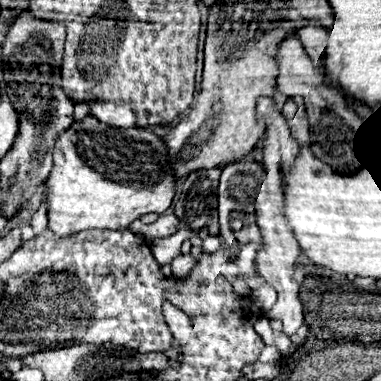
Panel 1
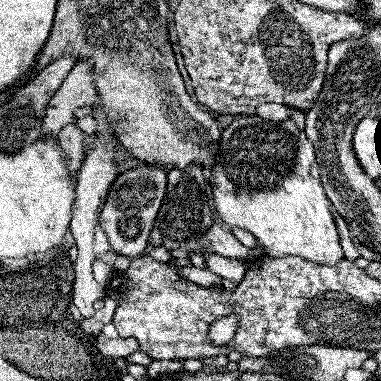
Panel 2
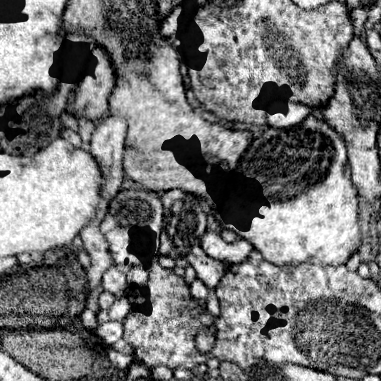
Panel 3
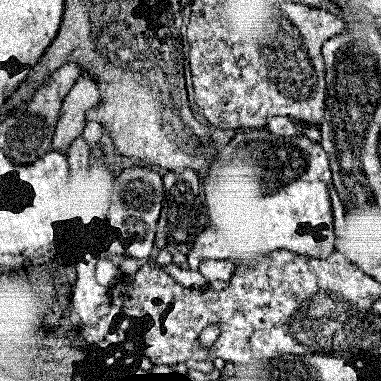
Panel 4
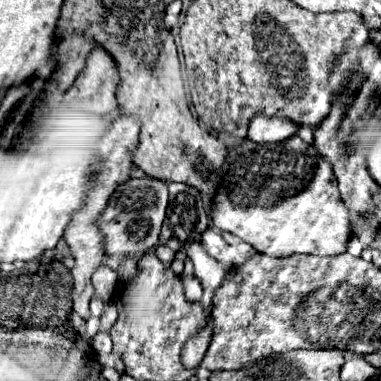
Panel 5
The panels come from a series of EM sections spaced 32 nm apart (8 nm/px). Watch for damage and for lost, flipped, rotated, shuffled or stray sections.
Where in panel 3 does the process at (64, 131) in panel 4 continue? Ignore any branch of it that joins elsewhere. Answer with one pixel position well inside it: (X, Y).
(91, 101)

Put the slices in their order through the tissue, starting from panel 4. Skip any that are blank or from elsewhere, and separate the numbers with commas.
4, 2, 1, 5, 3

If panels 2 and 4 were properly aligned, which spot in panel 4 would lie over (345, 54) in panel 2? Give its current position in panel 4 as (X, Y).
(338, 54)

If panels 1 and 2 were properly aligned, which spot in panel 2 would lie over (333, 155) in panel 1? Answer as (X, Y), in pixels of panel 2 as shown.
(19, 135)

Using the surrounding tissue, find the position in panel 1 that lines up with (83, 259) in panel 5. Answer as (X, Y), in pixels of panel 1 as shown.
(282, 278)

